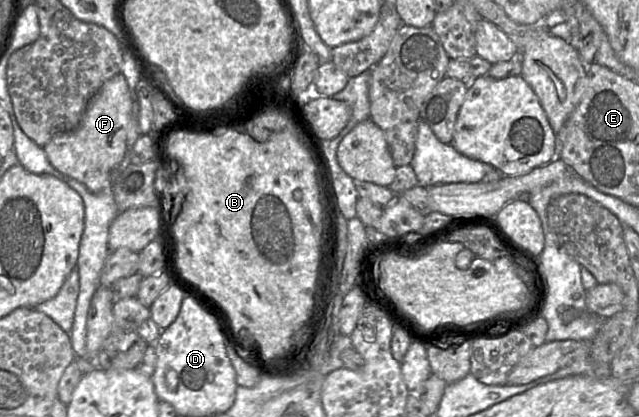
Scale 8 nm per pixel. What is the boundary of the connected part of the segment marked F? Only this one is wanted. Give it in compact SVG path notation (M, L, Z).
M119 73L106 81L90 99L75 130L56 134L43 147L49 162L56 170L81 182L93 193L111 186L110 172L125 155L130 112L130 91L124 75Z

